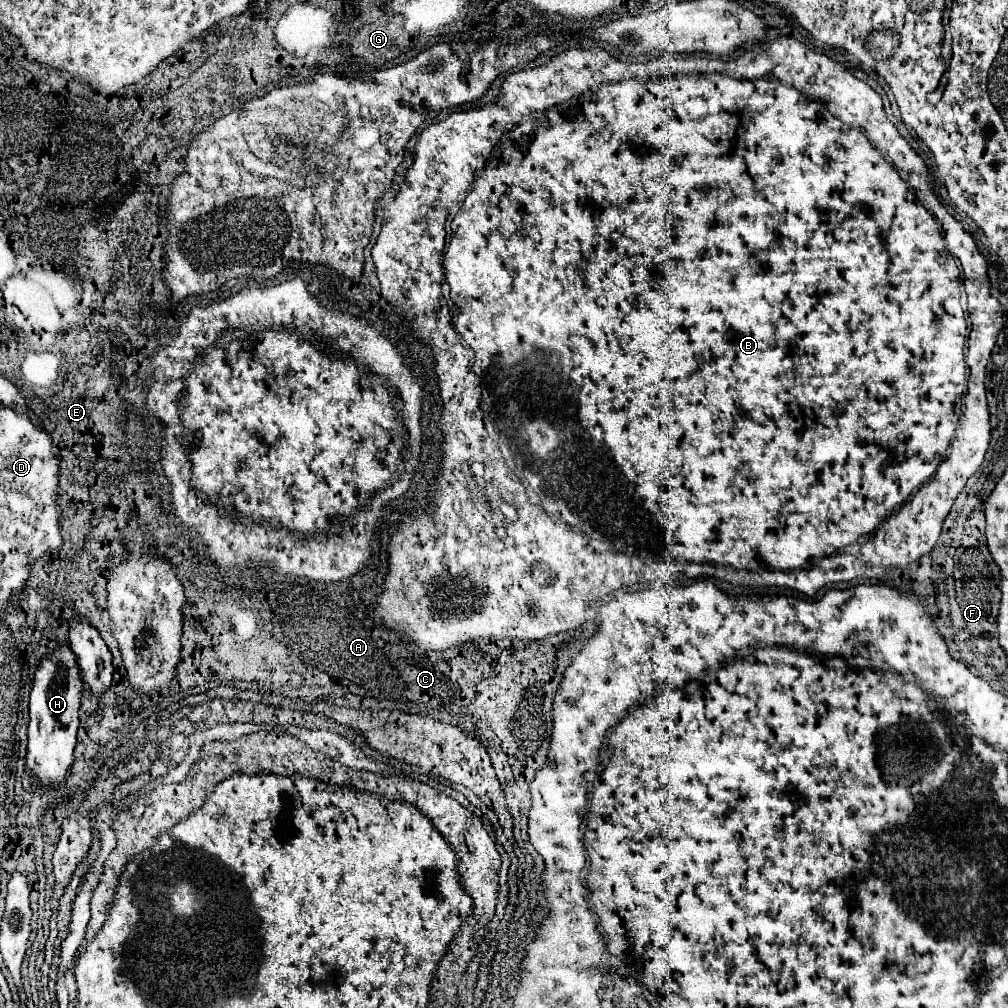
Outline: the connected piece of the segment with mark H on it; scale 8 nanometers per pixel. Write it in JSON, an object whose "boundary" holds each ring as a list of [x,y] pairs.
{"boundary":[[[68,643],[58,645],[48,657],[44,657],[38,663],[30,693],[26,763],[32,769],[32,775],[36,775],[42,785],[64,781],[70,771],[70,765],[74,763],[78,709],[82,701],[82,691],[84,683],[80,681],[80,667],[76,667],[76,655],[68,647]]]}

